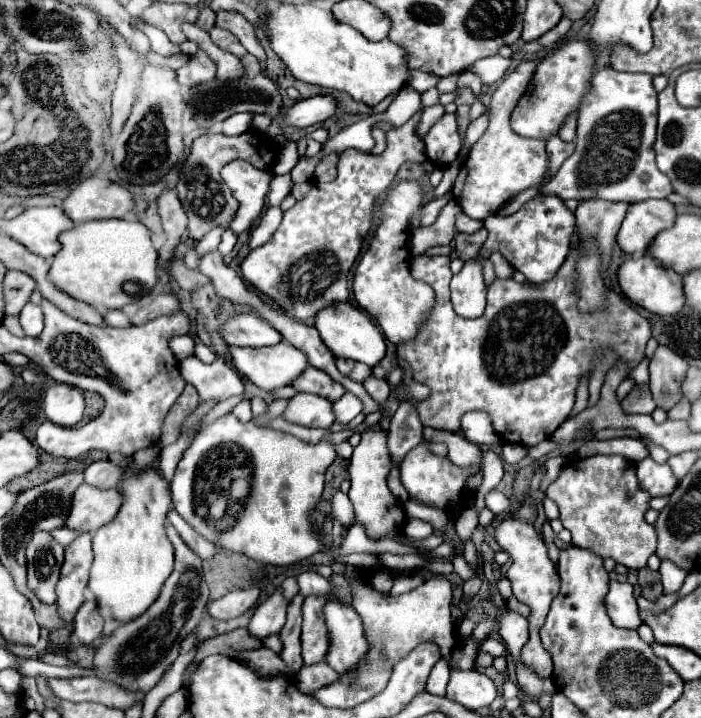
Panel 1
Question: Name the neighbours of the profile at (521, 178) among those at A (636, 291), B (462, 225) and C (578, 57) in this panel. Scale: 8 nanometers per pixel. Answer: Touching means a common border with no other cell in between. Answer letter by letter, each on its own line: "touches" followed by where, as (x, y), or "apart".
A: apart
B: touches (471, 218)
C: touches (516, 132)

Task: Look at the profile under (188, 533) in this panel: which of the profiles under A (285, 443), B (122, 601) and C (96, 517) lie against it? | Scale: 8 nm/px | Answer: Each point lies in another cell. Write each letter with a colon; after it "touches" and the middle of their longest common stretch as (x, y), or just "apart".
A: touches (195, 529)
B: touches (167, 514)
C: apart

